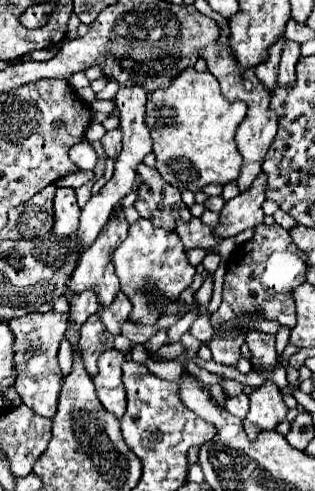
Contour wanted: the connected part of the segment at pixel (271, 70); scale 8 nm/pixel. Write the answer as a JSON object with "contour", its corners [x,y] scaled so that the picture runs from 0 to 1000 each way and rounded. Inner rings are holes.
{"contour":[[[886,77],[867,94],[854,94],[854,106],[848,106],[848,122],[829,126],[810,147],[822,155],[822,163],[854,179],[867,183],[879,175],[879,134],[886,134],[886,118],[892,118],[892,106],[898,106],[898,94],[905,94],[905,77]]]}

